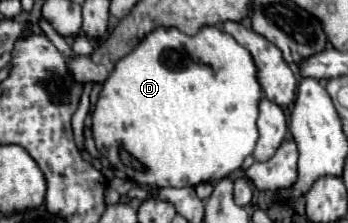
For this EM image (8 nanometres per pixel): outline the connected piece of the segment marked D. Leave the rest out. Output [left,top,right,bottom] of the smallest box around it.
[91,27,263,187]

